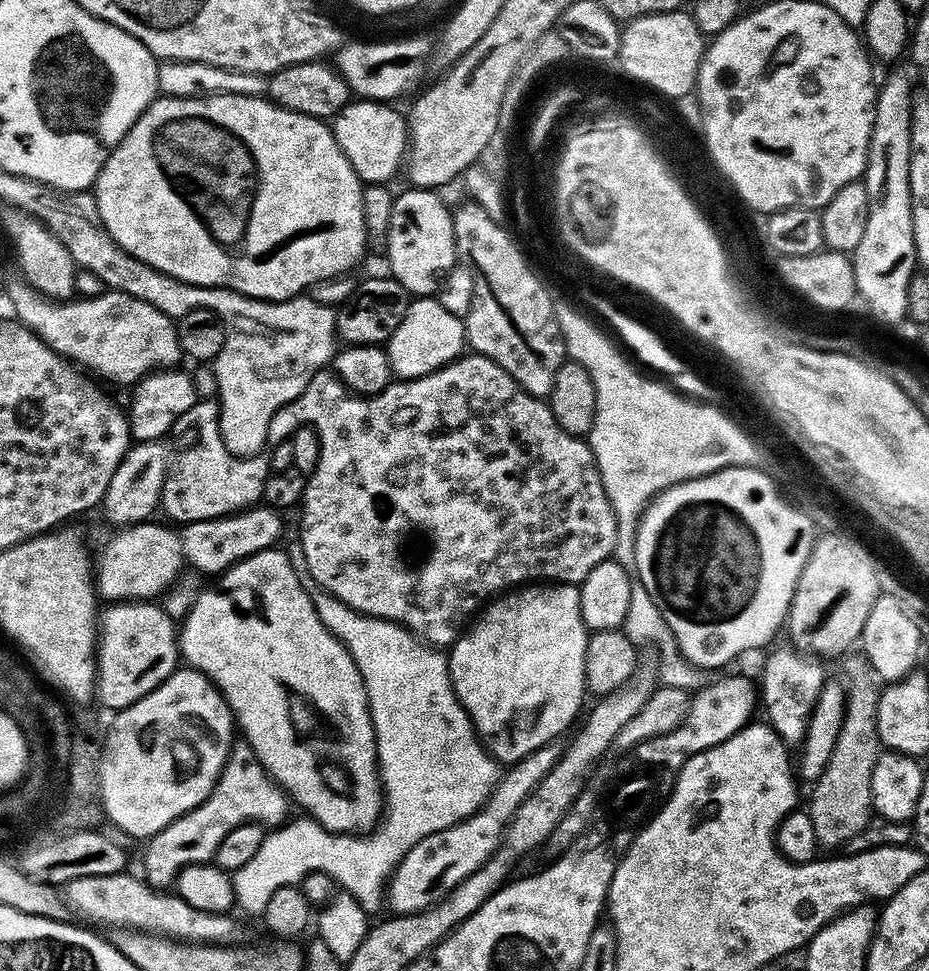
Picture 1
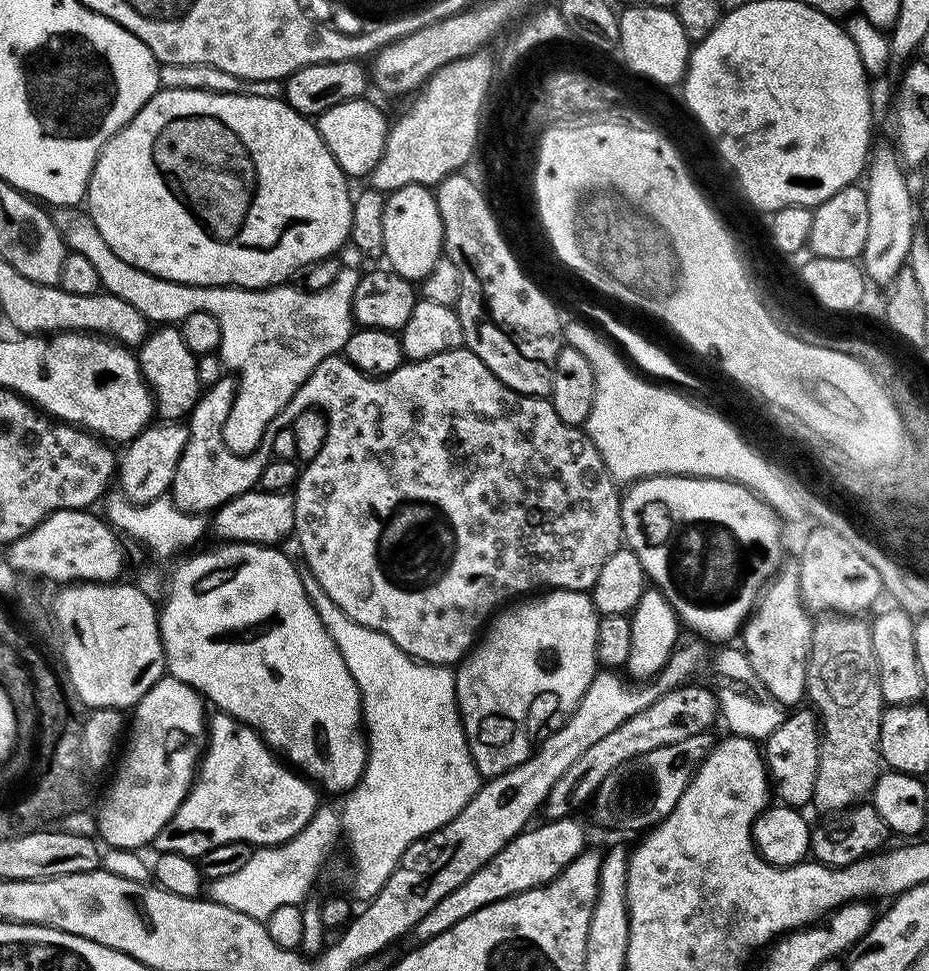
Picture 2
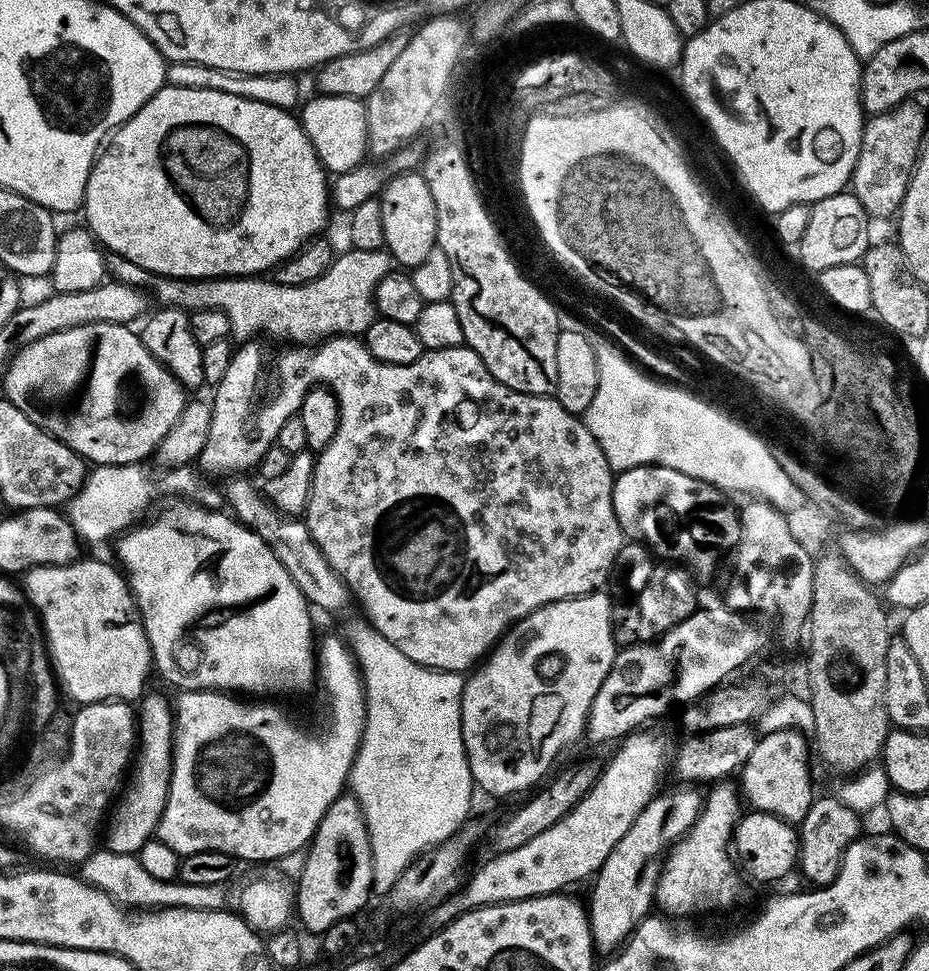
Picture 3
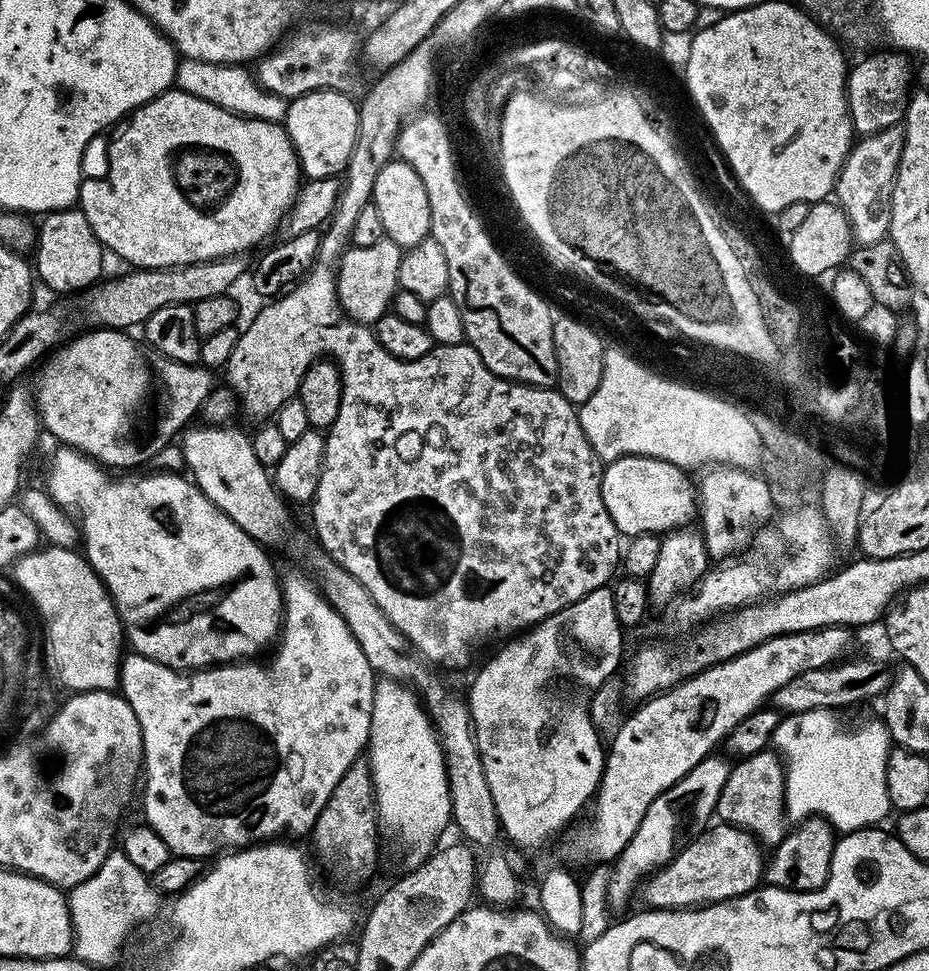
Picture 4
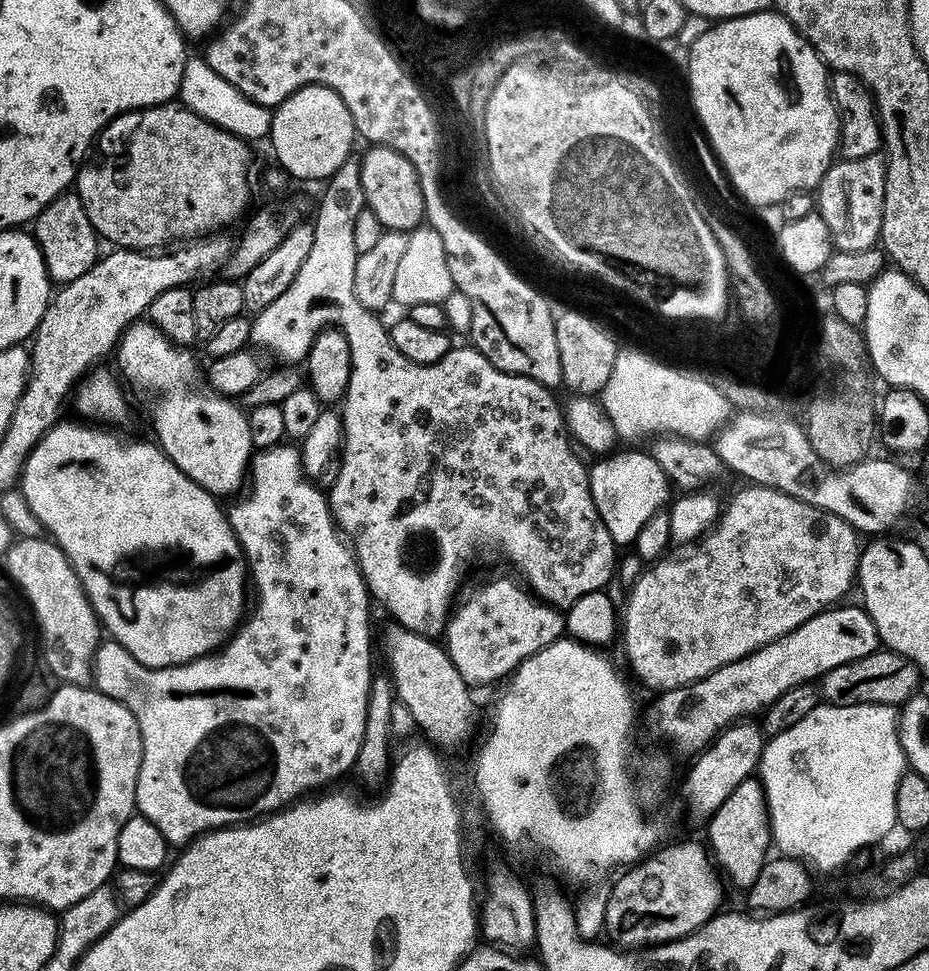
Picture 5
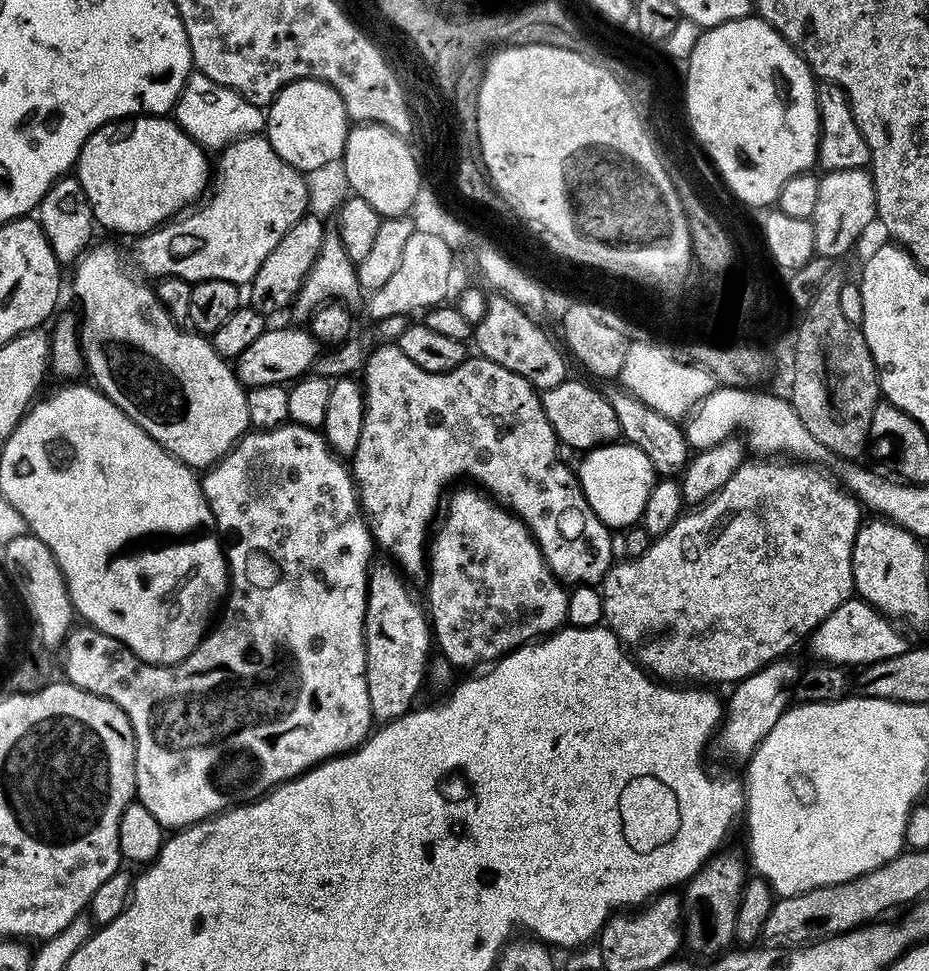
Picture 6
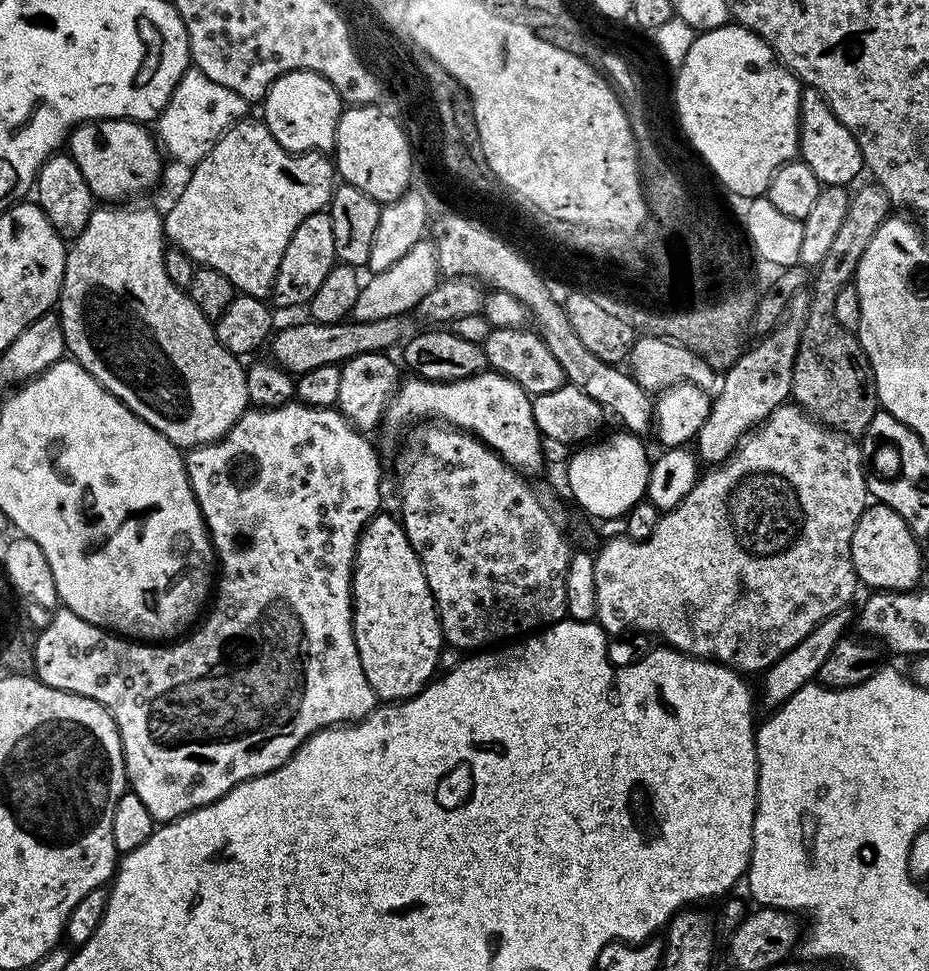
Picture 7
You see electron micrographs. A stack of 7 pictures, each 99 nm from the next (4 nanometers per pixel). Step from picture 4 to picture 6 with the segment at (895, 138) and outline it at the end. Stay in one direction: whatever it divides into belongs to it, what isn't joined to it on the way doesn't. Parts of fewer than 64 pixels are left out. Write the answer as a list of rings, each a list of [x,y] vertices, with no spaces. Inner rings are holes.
[[[868,168],[834,170],[820,176],[818,203],[814,206],[815,255],[837,258],[856,244],[856,239],[876,220],[876,191]]]

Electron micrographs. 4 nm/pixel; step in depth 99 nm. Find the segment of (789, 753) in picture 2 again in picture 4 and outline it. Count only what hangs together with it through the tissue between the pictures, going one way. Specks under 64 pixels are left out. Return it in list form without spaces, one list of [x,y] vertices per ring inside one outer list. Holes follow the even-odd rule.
[[[772,750],[737,759],[729,767],[722,794],[718,794],[715,815],[723,823],[733,824],[743,832],[749,832],[761,845],[781,844],[790,831],[790,821],[784,806],[785,767],[785,761]]]

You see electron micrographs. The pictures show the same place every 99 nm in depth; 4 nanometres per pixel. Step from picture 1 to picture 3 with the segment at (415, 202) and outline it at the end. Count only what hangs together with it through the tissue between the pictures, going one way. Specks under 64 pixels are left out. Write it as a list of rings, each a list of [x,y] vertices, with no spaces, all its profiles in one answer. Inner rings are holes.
[[[400,170],[396,177],[389,179],[384,185],[383,192],[378,199],[382,206],[382,230],[384,231],[384,248],[397,265],[411,270],[418,266],[430,254],[430,250],[437,247],[436,243],[436,211],[434,210],[434,198],[430,198],[430,186],[426,186],[426,178],[416,170]]]

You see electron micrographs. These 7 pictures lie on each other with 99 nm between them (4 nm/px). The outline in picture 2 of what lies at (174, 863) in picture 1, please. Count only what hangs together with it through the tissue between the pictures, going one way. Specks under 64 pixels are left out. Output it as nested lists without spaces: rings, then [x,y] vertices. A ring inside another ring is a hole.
[[[216,714],[206,724],[206,743],[192,788],[186,794],[182,806],[178,806],[178,810],[170,818],[170,822],[166,822],[166,826],[162,826],[157,834],[154,841],[155,851],[199,858],[215,847],[230,843],[246,843],[251,846],[285,844],[317,815],[319,795],[321,793],[317,785],[282,762],[281,757],[269,748],[250,725],[235,720],[233,716]]]

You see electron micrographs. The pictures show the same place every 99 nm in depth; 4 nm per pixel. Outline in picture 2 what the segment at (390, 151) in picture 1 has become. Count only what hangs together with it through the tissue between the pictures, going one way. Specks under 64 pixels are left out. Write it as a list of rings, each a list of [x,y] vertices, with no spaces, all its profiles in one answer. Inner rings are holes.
[[[361,98],[350,102],[342,102],[342,106],[333,106],[330,110],[323,112],[318,118],[318,127],[330,154],[334,154],[334,158],[344,175],[349,178],[355,178],[355,176],[367,177],[374,170],[378,158],[382,158],[382,150],[386,146],[390,120],[389,117],[384,117],[384,112],[378,105],[371,104],[368,98]]]

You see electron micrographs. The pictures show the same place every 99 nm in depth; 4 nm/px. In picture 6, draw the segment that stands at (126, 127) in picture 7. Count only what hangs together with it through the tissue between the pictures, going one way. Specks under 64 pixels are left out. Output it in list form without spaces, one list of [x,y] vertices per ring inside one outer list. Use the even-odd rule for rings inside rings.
[[[142,115],[129,124],[132,125],[117,140],[111,127],[99,128],[82,146],[80,157],[74,165],[74,175],[82,182],[86,198],[90,198],[93,221],[99,227],[101,224],[112,232],[125,232],[129,238],[135,238],[168,223],[173,216],[195,205],[205,195],[210,184],[210,160],[208,164],[209,153],[201,144],[195,144],[175,119]]]

